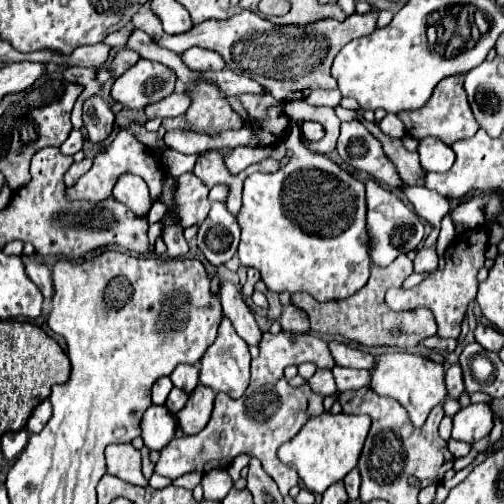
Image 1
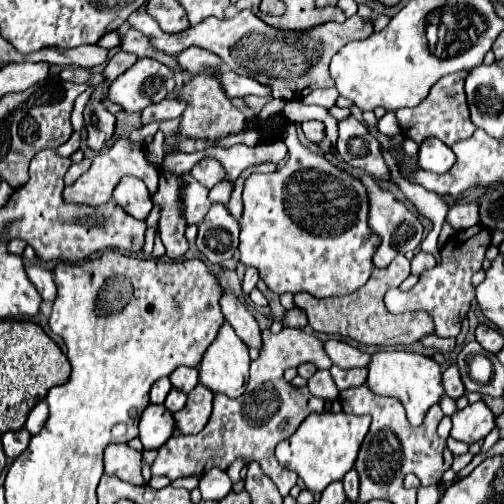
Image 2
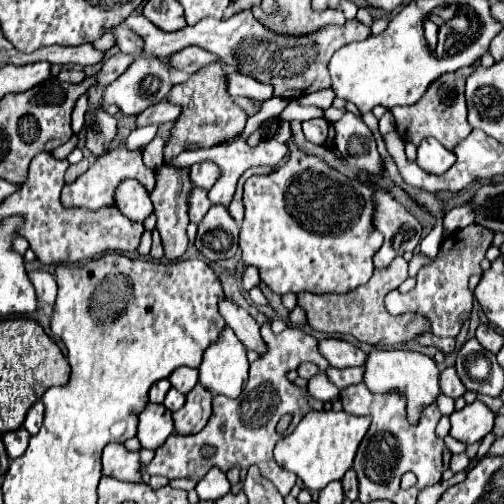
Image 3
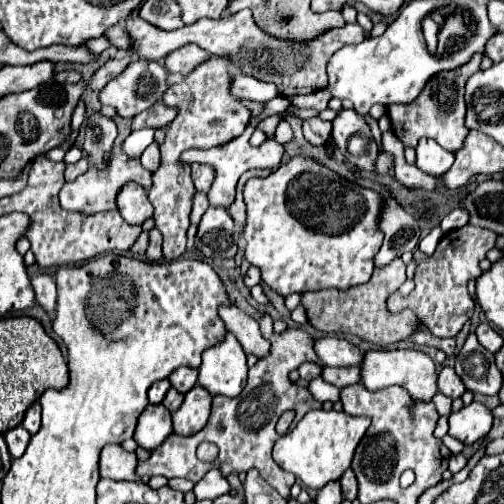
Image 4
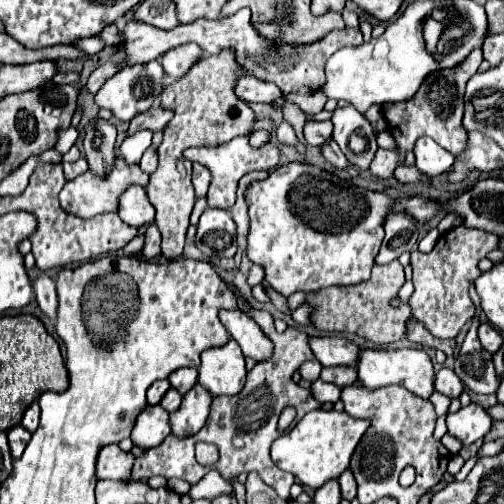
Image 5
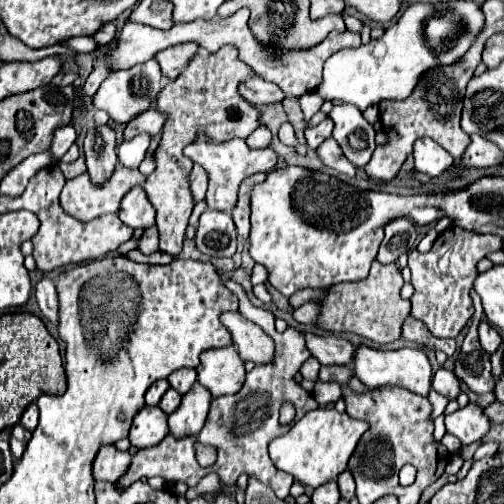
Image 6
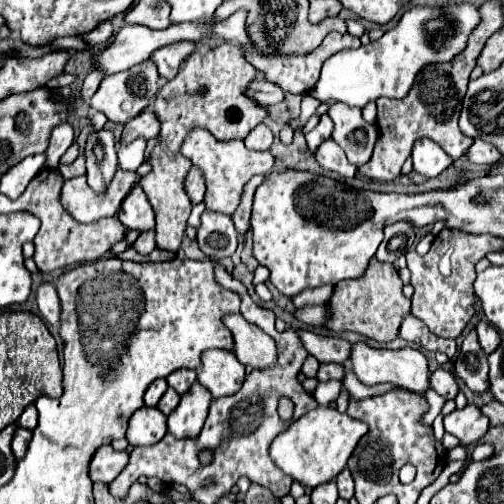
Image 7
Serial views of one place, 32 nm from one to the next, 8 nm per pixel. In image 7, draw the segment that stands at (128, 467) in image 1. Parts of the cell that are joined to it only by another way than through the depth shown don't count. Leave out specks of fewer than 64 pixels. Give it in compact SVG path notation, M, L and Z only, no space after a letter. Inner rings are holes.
M100 446L90 462L90 478L110 484L128 464L128 452L116 452L112 446Z

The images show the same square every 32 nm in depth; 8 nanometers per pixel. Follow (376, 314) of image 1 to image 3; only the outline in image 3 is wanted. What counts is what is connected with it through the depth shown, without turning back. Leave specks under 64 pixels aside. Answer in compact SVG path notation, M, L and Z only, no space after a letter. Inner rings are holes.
M398 256L392 260L392 264L388 268L382 270L374 270L372 278L356 288L354 292L348 294L328 294L328 296L316 296L310 292L302 292L298 294L298 306L304 308L306 316L308 316L308 324L318 330L318 332L326 332L326 334L350 334L360 342L372 344L372 346L396 346L396 344L404 344L414 340L416 336L428 332L428 320L424 320L424 316L420 314L400 314L400 316L392 316L386 312L384 308L384 296L398 288L404 280L408 278L408 262Z

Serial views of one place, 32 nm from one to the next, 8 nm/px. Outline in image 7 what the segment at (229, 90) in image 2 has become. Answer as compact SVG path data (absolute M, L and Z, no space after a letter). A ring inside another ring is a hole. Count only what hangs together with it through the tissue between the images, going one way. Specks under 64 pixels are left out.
M260 76L252 82L252 86L248 86L248 96L252 96L252 100L256 100L260 106L272 106L284 100L282 88Z

